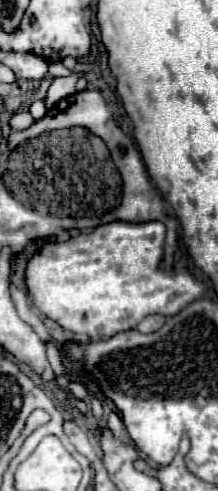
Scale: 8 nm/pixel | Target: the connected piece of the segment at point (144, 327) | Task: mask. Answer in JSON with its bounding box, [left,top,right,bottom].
[138,315,164,333]

